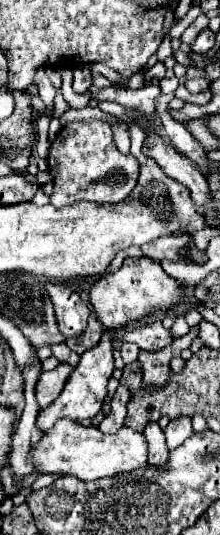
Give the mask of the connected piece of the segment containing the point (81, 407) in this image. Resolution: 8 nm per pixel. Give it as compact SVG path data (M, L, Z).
M105 332L105 336L101 338L101 342L87 350L79 364L73 368L63 392L59 394L59 398L49 404L45 410L39 412L37 416L37 428L41 432L47 432L49 428L53 428L53 424L61 418L69 418L73 422L81 422L81 420L87 420L87 418L95 418L103 406L103 400L107 396L107 382L111 378L111 372L113 372L113 354L111 354L111 334Z

